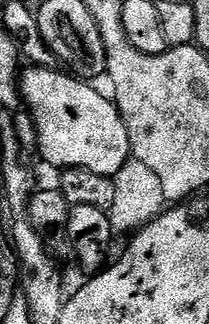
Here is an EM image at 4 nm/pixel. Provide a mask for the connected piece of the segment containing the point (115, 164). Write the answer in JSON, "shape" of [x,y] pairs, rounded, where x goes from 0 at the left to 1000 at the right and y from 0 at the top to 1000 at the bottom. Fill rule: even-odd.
{"shape":[[[158,204],[129,207],[134,219],[91,231],[86,250],[96,259],[96,287],[105,293],[110,324],[134,327],[134,340],[153,349],[153,377],[172,386],[172,438],[191,448],[191,475],[234,500],[239,509],[268,512],[263,519],[378,519],[388,525],[426,525],[455,537],[488,537],[502,543],[545,543],[589,519],[598,500],[617,497],[622,475],[603,460],[603,417],[593,410],[593,373],[574,367],[574,352],[555,343],[550,312],[531,299],[493,302],[469,281],[455,278],[455,262],[426,259],[416,250],[388,247],[321,222],[292,222],[268,210],[234,210],[220,204]]]}

